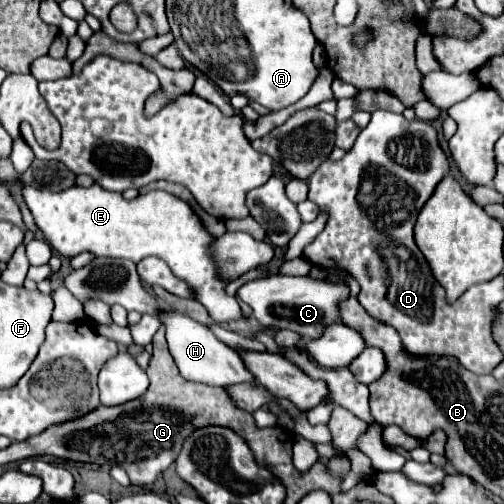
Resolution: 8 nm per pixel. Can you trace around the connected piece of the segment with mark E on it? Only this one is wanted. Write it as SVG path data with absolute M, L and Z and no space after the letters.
M99 184L89 188L73 186L63 192L23 186L23 196L45 240L61 256L71 258L81 252L91 252L95 256L127 258L135 264L147 256L157 256L193 290L193 298L207 308L215 322L243 318L237 298L225 292L229 280L223 276L217 258L211 254L215 236L205 230L201 218L185 200L161 190L151 190L133 200L125 200L123 194L103 190Z

